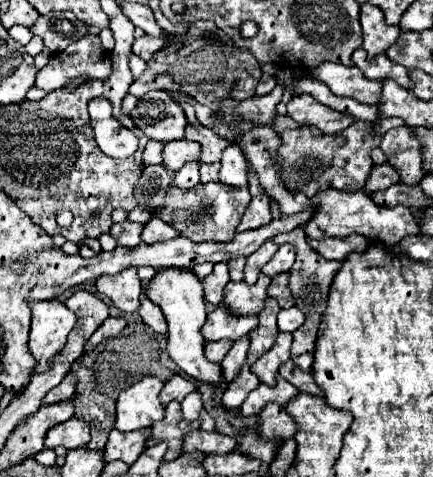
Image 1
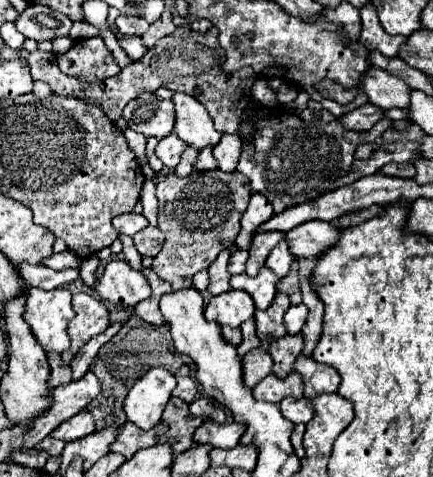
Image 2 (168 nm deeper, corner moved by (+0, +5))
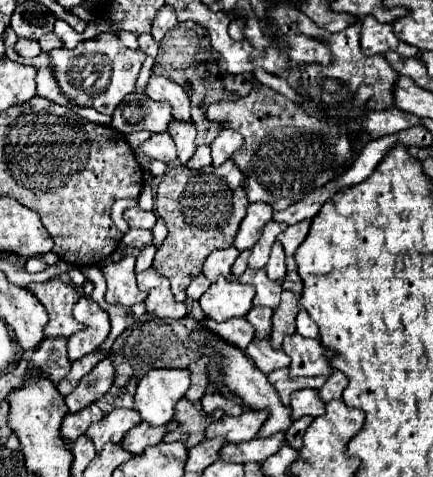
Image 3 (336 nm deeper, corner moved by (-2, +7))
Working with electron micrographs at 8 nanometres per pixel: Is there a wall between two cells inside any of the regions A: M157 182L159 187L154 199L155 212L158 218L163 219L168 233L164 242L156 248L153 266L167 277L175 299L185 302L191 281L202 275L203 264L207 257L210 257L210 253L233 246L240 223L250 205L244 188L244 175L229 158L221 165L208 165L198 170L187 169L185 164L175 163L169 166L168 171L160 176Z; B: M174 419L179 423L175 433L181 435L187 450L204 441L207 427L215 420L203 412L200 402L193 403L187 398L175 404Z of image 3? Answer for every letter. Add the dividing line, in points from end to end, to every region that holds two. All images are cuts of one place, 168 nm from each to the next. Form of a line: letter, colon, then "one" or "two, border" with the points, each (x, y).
A: one
B: one

